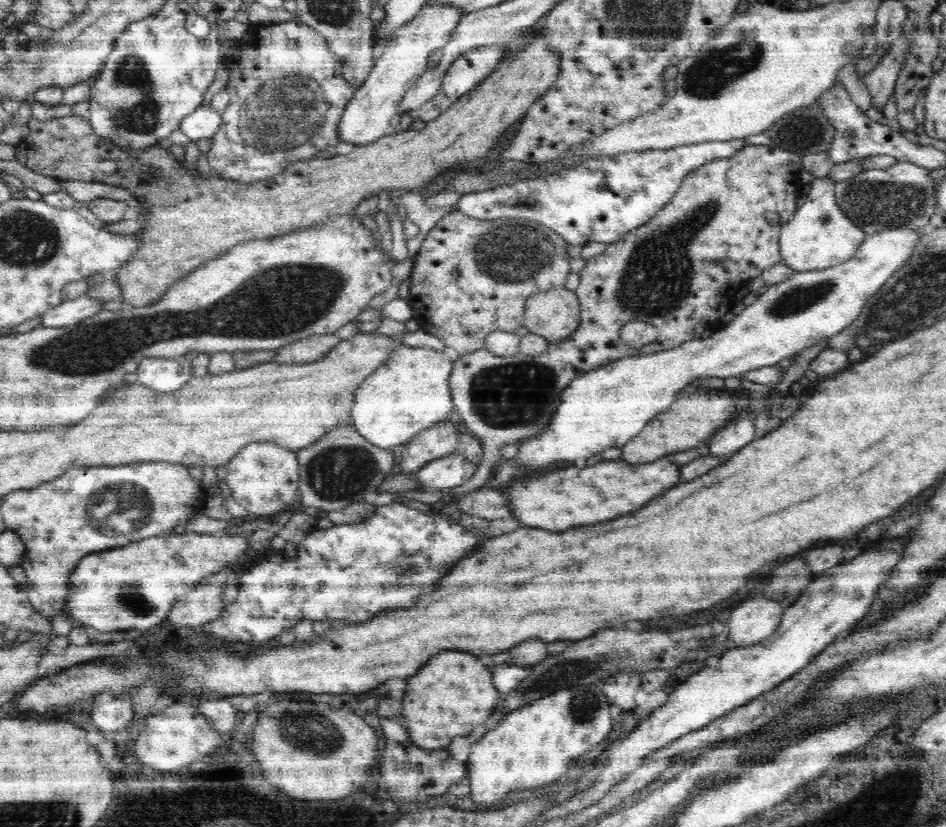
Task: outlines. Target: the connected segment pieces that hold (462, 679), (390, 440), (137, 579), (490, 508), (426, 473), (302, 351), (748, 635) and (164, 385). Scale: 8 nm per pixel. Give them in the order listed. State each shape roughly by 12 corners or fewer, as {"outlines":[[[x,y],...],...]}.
{"outlines":[[[436,654],[408,680],[412,742],[444,749],[498,706],[472,654]],[[396,348],[349,423],[397,451],[455,410],[454,360]],[[241,535],[143,538],[80,559],[64,611],[160,624],[248,552]],[[479,487],[456,504],[486,520],[512,517],[502,490]],[[454,452],[420,467],[423,489],[447,492],[478,466]],[[314,335],[275,349],[280,365],[314,362],[340,341]],[[753,596],[734,609],[726,634],[737,647],[776,632],[784,611]],[[142,358],[137,382],[160,393],[183,388],[191,361]]]}

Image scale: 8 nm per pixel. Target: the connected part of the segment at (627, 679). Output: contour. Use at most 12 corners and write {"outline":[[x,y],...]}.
{"outline":[[642,672],[604,680],[603,693],[621,712],[636,709]]}

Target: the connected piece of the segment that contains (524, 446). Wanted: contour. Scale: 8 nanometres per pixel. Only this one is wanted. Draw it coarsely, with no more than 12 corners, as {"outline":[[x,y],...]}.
{"outline":[[924,232],[866,234],[706,339],[574,378],[513,459],[621,448],[697,379],[775,366],[842,332]]}

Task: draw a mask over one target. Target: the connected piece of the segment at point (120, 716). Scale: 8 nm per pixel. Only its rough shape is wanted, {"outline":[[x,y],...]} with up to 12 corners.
{"outline":[[107,690],[91,704],[90,722],[120,732],[134,716],[130,698]]}

